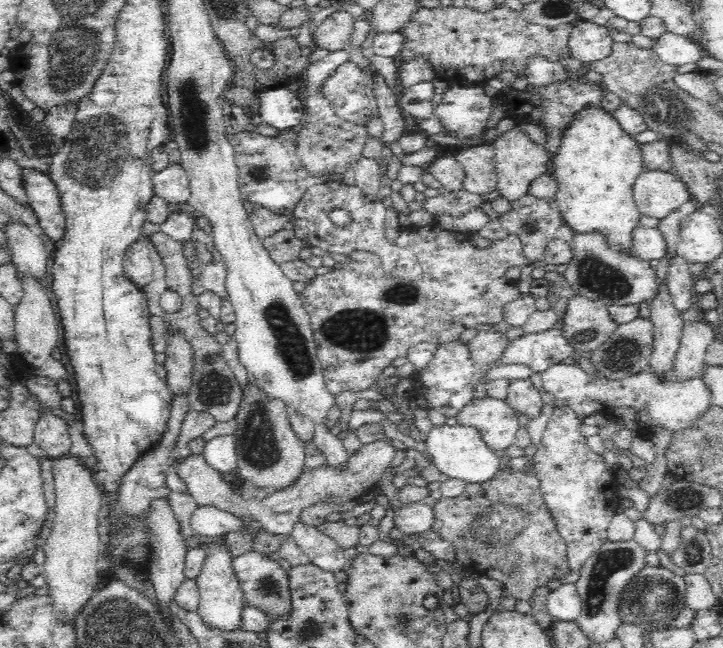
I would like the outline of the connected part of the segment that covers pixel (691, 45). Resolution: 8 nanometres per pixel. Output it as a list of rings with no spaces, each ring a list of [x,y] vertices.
[[[670,31],[657,38],[652,49],[662,62],[676,67],[690,63],[698,64],[705,55],[702,45]]]

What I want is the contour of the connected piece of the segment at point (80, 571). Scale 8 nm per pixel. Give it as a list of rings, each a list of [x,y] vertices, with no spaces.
[[[72,456],[50,459],[53,462],[56,503],[52,532],[46,540],[44,553],[46,562],[43,574],[48,586],[48,596],[52,600],[52,609],[60,621],[75,626],[75,619],[92,596],[96,594],[98,576],[100,576],[100,534],[98,533],[98,511],[102,506],[100,490],[92,479],[92,470],[86,467],[82,457]]]

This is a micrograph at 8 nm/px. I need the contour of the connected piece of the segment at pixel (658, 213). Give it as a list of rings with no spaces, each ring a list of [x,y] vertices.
[[[643,170],[634,184],[633,192],[640,214],[658,220],[693,200],[685,183],[674,172]]]

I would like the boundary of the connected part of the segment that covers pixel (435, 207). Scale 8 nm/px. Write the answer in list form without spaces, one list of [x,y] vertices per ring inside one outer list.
[[[461,189],[453,192],[442,191],[436,198],[428,198],[422,208],[434,215],[451,214],[453,217],[461,217],[468,210],[478,209],[486,202],[489,202],[487,196],[471,194]]]

